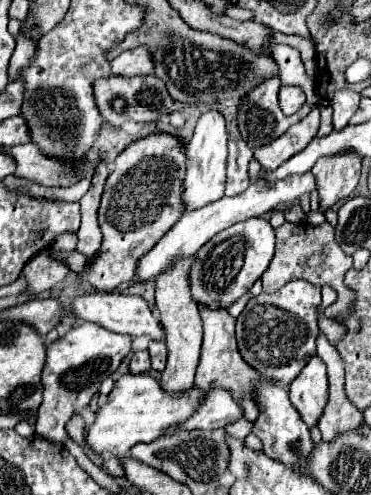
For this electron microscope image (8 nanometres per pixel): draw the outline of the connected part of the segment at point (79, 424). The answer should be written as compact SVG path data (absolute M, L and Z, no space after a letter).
M75 414L69 422L67 422L67 434L75 440L75 442L83 442L83 430L85 430L85 422L81 414Z

